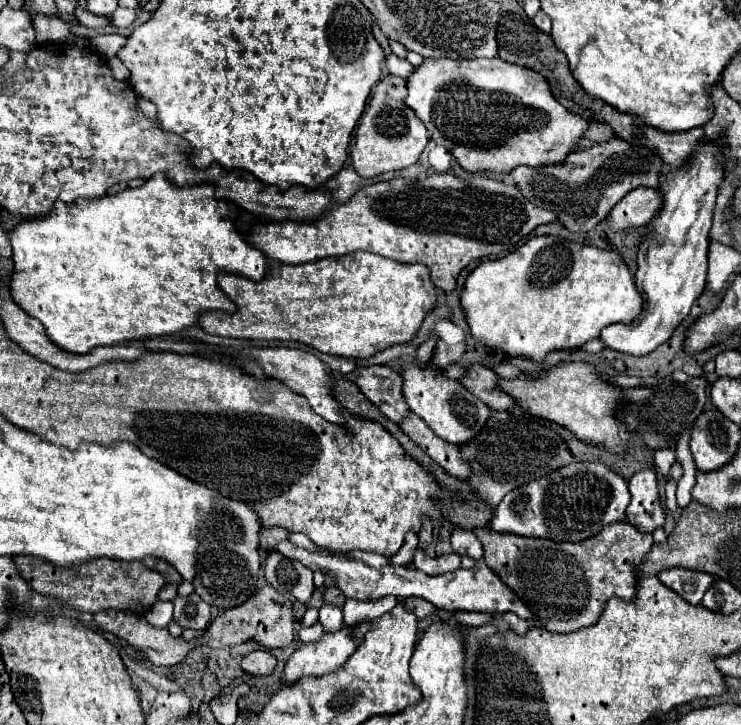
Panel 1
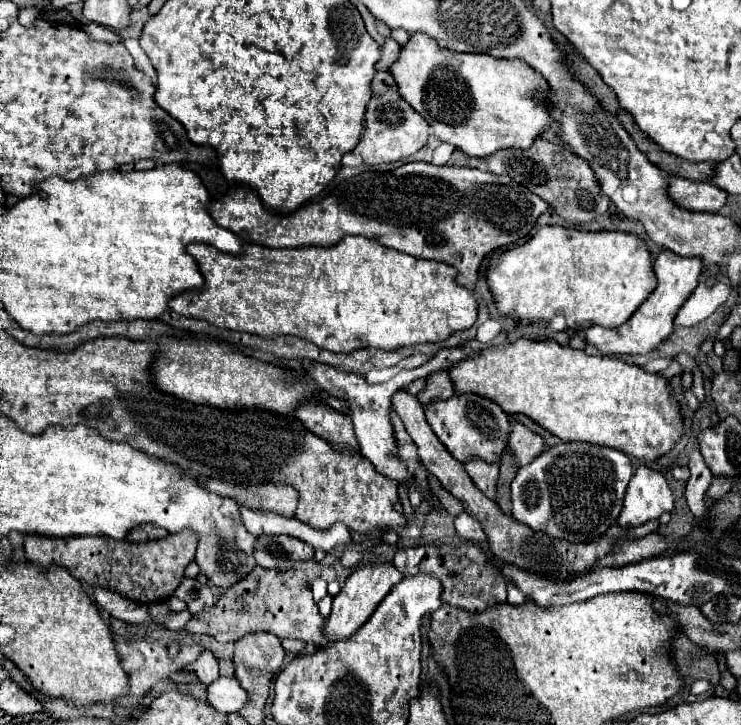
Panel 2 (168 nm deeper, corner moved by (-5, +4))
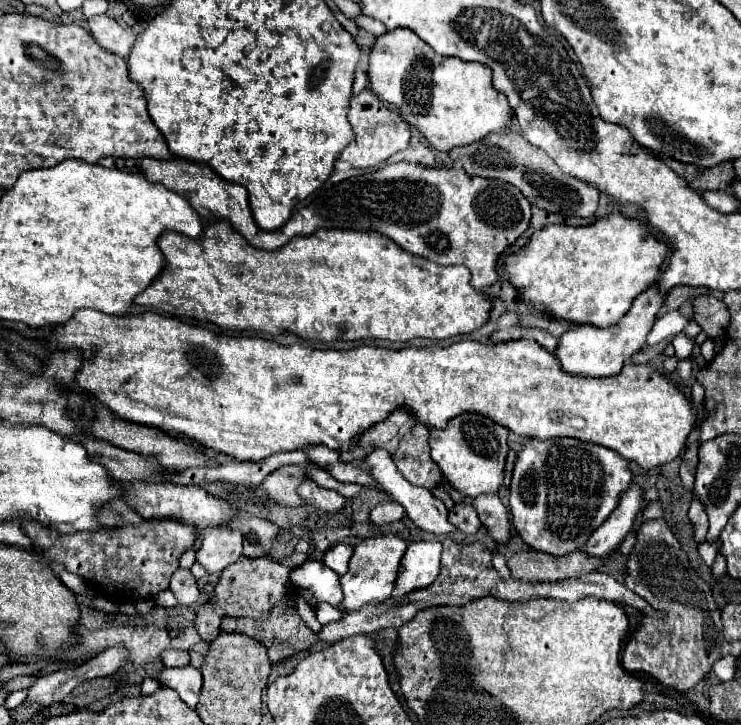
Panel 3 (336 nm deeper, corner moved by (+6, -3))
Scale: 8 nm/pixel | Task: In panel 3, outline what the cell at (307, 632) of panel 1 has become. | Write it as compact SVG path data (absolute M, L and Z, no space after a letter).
M318 604L316 618L318 618L318 622L320 622L322 626L326 626L328 622L336 622L336 620L340 620L342 616L344 616L344 614L342 614L340 610L336 610L336 608L328 606L328 604Z

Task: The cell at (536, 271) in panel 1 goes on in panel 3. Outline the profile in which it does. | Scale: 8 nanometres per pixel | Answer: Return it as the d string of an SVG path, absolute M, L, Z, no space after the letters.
M610 212L594 220L594 224L590 226L558 224L538 230L522 250L506 256L504 270L508 272L508 278L518 296L532 304L542 304L550 316L576 324L608 328L630 310L634 298L638 298L640 292L656 282L666 254L668 244L656 240L648 232L646 222L642 222L640 218L628 218L620 212Z

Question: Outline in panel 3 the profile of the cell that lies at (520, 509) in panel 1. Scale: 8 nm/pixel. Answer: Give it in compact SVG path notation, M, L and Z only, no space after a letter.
M530 438L516 458L510 484L514 526L534 550L554 556L570 554L586 544L590 534L618 506L620 496L630 484L632 472L628 462L616 450L576 438Z

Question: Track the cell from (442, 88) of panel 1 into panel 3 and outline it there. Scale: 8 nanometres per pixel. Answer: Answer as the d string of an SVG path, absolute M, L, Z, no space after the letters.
M396 28L384 32L374 40L370 52L368 78L372 92L376 92L376 96L382 102L396 106L400 110L400 116L410 126L416 126L436 150L448 152L450 148L466 146L470 142L484 138L490 132L500 132L512 124L512 110L508 106L508 100L502 92L498 92L492 86L492 70L488 66L476 62L464 62L460 58L438 56L436 52L430 50L428 44L424 44L424 40L420 40L408 28Z

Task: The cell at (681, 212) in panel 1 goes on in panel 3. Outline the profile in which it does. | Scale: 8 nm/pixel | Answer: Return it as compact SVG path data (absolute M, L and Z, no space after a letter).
M652 286L644 294L640 294L628 314L614 326L608 328L598 328L598 326L574 326L566 330L556 346L556 360L562 370L574 376L590 376L590 378L606 378L606 376L616 376L624 362L640 352L646 346L646 336L656 320L656 314L660 306L664 304L664 294L658 292L658 286Z

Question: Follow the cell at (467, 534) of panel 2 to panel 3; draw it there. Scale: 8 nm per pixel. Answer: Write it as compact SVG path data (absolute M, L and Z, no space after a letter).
M460 502L460 504L454 504L448 520L464 534L476 534L478 528L482 526L480 524L480 518L476 514L476 508L472 506L472 502Z

